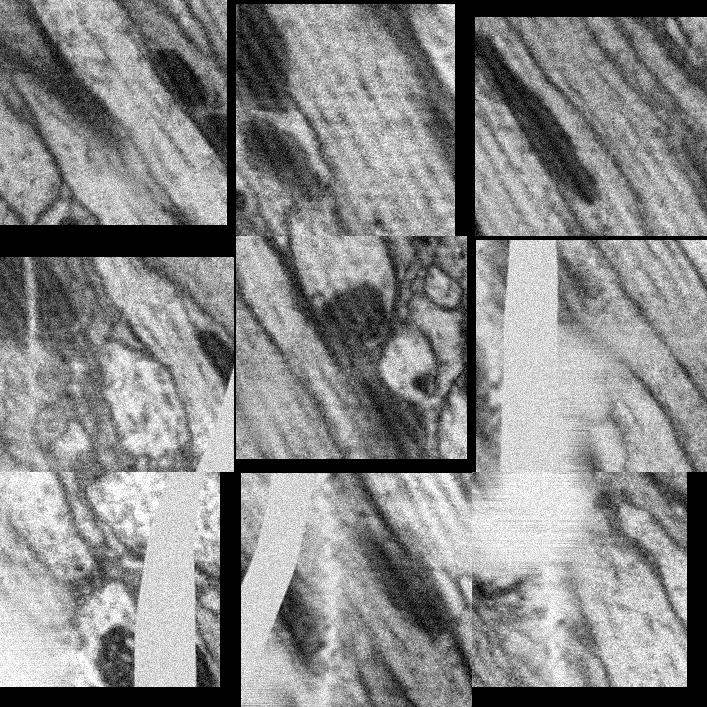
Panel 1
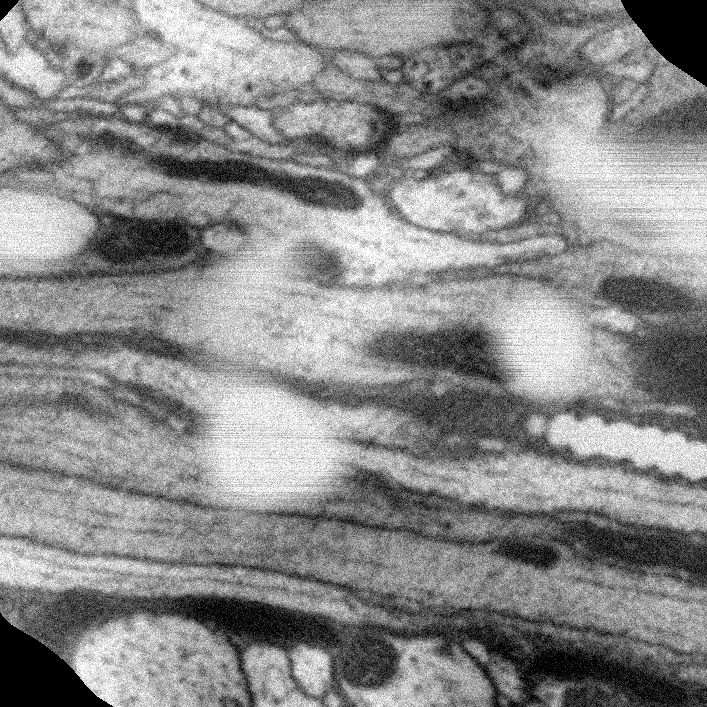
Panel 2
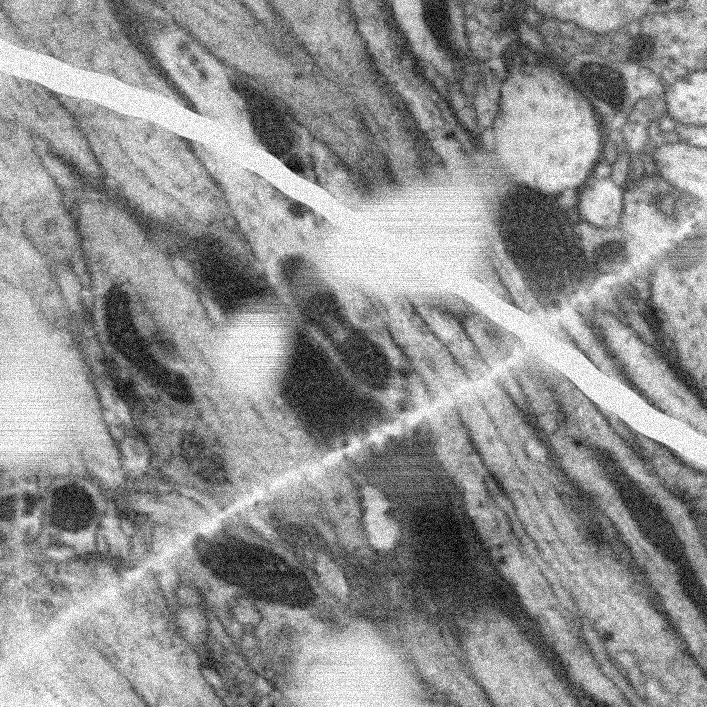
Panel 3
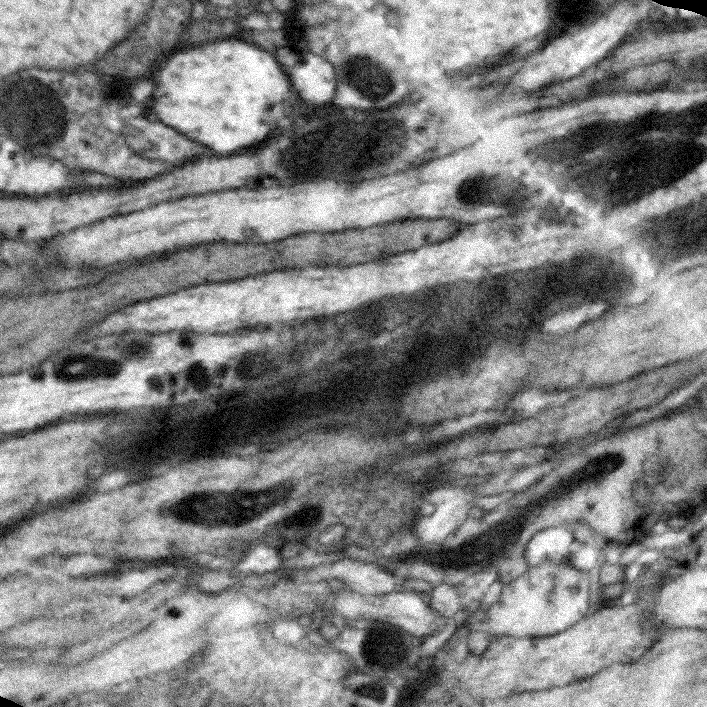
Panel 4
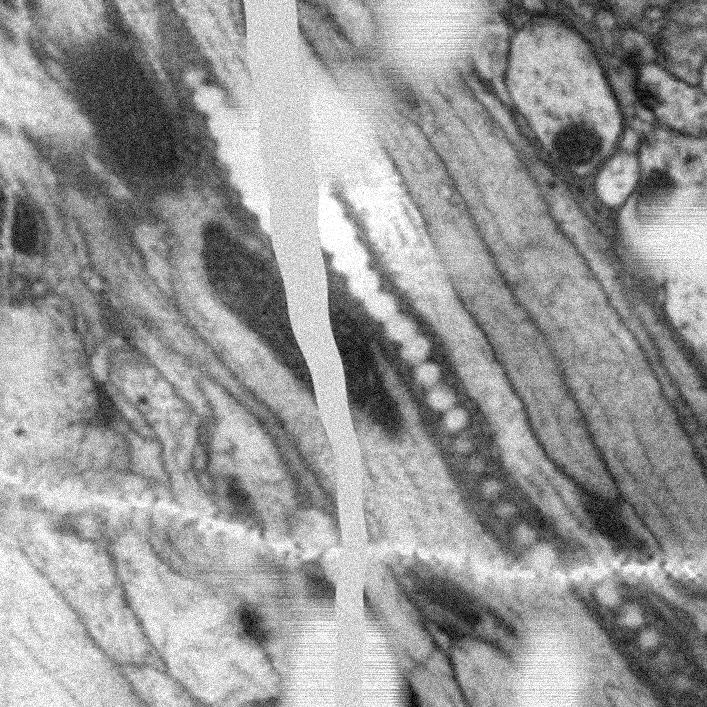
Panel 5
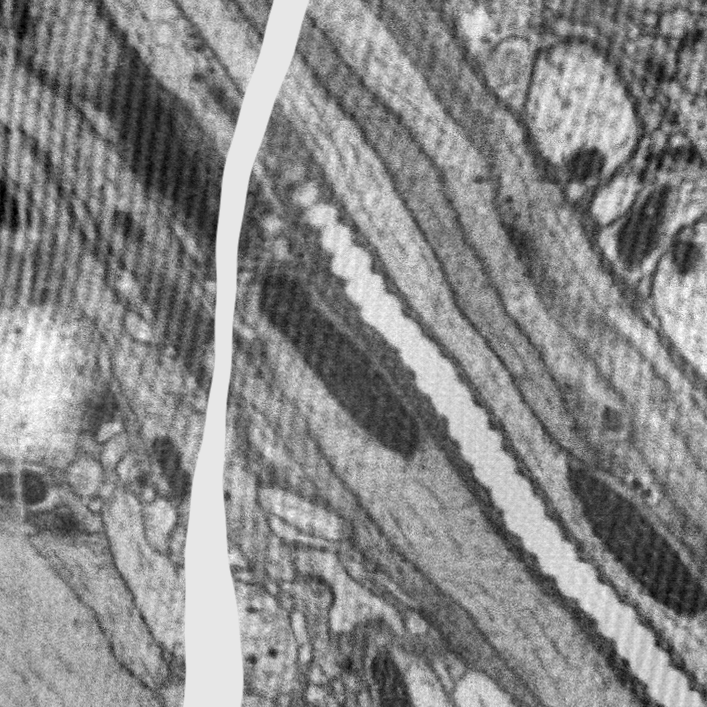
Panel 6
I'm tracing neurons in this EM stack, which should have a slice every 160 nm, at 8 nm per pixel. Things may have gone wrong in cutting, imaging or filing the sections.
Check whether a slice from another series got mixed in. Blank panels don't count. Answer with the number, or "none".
none

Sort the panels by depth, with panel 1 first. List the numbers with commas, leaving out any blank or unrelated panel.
1, 2, 5, 6, 4, 3

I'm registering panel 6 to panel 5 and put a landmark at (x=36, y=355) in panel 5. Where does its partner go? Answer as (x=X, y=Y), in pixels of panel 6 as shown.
(x=56, y=351)

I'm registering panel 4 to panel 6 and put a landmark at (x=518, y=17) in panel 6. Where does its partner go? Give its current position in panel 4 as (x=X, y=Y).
(x=92, y=110)

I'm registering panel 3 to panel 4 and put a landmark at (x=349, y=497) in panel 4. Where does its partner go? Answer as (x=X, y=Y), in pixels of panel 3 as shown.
(x=202, y=421)

